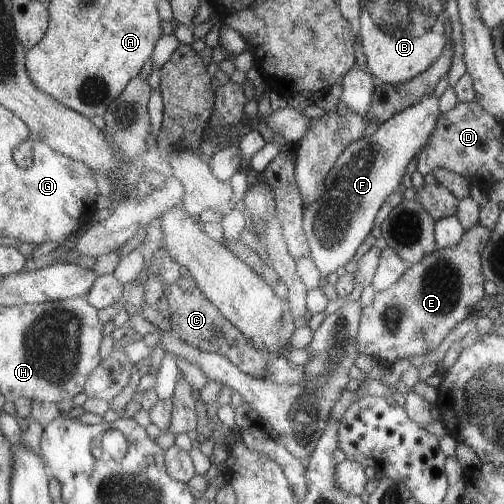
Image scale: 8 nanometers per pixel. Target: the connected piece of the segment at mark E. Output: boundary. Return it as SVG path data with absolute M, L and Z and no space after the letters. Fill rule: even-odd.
M478 224L466 232L462 242L457 247L438 248L432 254L425 256L404 273L404 276L392 288L385 291L376 291L375 298L364 308L364 314L360 323L360 330L356 337L356 352L372 357L379 364L390 366L399 358L413 359L433 354L439 350L443 340L449 336L449 332L461 324L465 318L471 318L473 309L485 292L486 277L482 268L482 253L492 238L492 231ZM415 324L427 324L428 334L425 339L415 336L413 326Z

